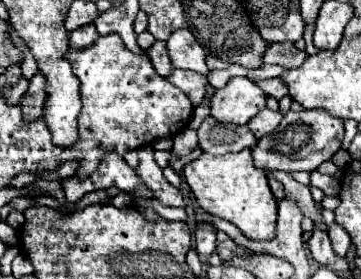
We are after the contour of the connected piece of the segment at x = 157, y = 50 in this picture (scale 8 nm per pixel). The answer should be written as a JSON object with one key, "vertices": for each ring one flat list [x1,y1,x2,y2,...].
{"vertices":[[155,41,149,49,147,49,147,57,149,61,153,63,153,67,157,69,157,73,161,77,167,77,171,71,173,71,173,65,167,57,167,51,165,51,165,43,163,41]]}

